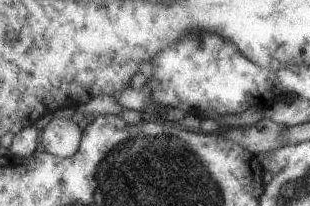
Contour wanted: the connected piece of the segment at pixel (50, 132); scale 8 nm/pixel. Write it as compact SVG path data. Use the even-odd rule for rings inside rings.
M51 118L41 129L40 145L45 151L59 158L75 153L81 139L81 130L76 123L66 118Z

